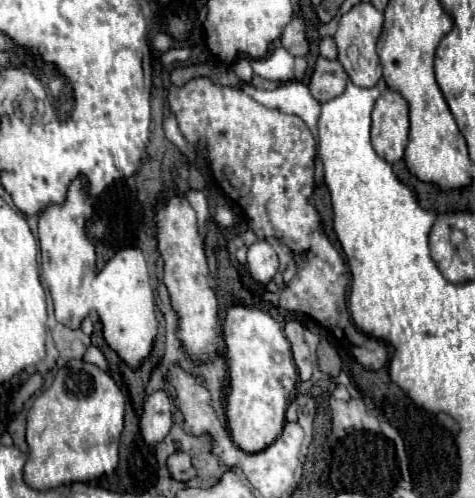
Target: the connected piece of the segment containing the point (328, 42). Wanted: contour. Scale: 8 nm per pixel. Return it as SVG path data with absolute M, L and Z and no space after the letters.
M333 38L321 40L321 56L327 58L327 60L335 60L337 58L337 46L335 46Z

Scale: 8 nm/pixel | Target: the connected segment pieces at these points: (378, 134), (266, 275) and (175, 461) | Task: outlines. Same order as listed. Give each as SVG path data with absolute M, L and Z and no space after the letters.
M387 88L377 98L371 120L371 142L375 152L391 164L401 160L409 136L407 100L399 92Z
M257 240L253 246L249 246L247 268L257 282L267 284L279 270L279 258L275 248L267 240Z
M175 452L167 458L167 468L173 480L189 482L197 478L197 468L193 464L193 456L187 452Z

